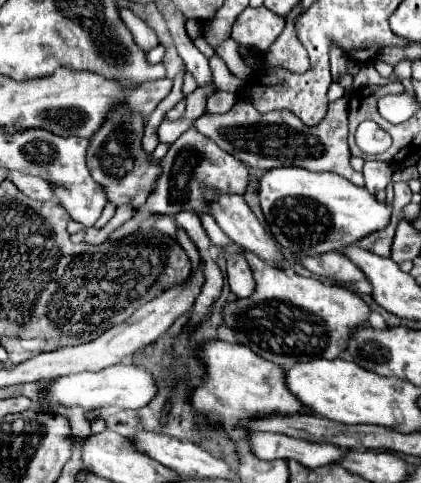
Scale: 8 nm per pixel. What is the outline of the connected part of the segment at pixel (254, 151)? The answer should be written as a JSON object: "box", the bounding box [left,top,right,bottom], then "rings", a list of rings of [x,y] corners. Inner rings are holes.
{"box":[197,98,363,186],"rings":[[[339,98],[337,102],[329,102],[327,116],[317,126],[305,126],[295,114],[289,110],[275,110],[267,114],[259,114],[249,100],[239,100],[225,114],[209,114],[197,120],[197,128],[201,134],[213,138],[225,152],[235,156],[257,170],[271,170],[281,166],[299,166],[311,172],[335,172],[355,186],[363,186],[363,174],[355,172],[349,164],[349,146],[347,146],[347,126],[349,126],[349,110],[347,100]]]}

